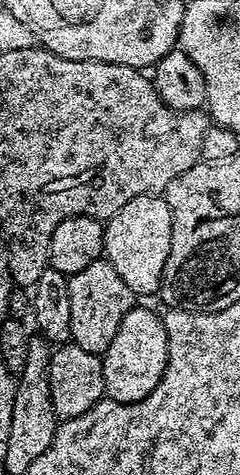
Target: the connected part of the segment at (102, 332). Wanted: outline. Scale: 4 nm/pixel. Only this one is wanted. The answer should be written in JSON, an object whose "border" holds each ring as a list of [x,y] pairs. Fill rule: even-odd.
{"border":[[[96,259],[87,269],[79,269],[79,273],[68,276],[69,292],[71,293],[71,333],[70,340],[79,349],[87,349],[87,353],[102,356],[115,338],[123,317],[127,317],[129,310],[135,305],[135,297],[131,289],[119,273],[111,266],[108,259]]]}

